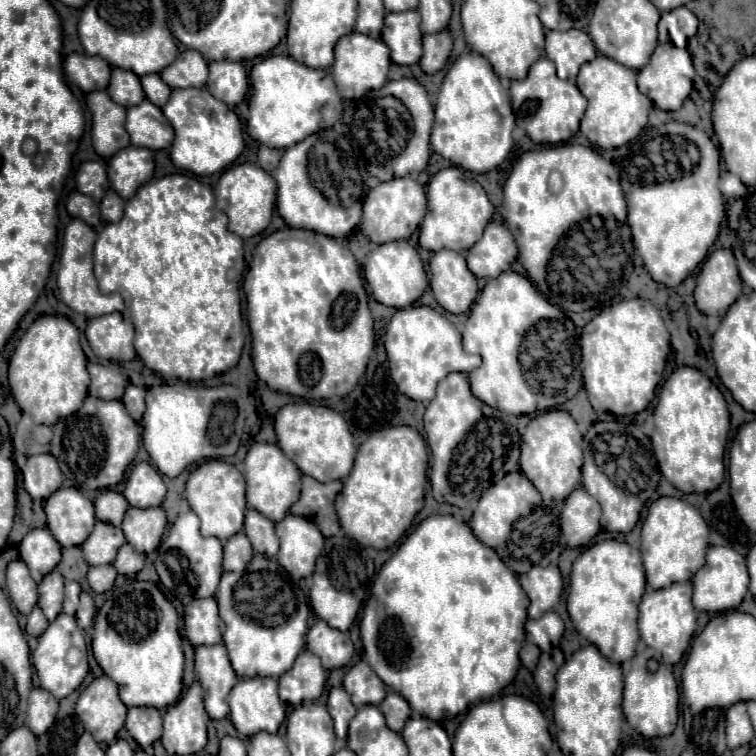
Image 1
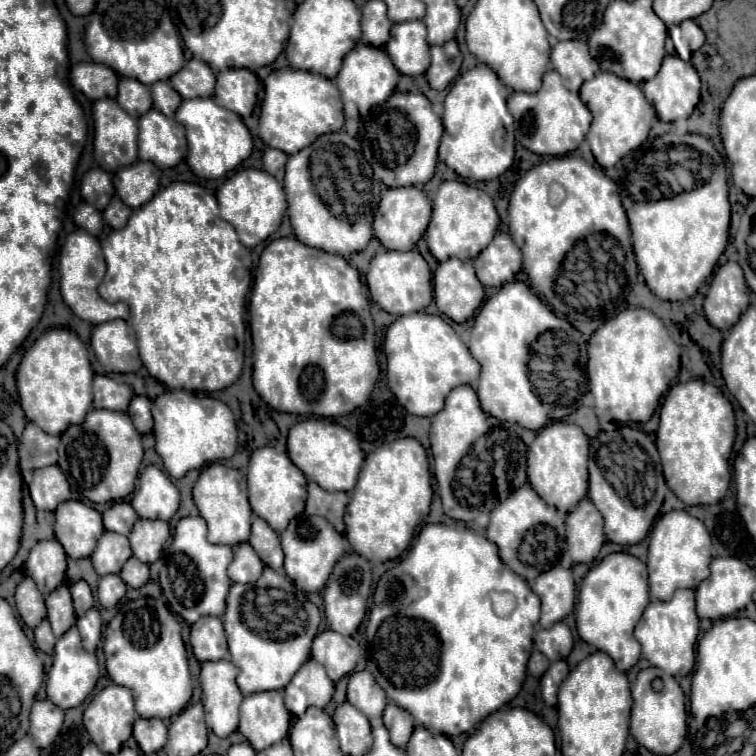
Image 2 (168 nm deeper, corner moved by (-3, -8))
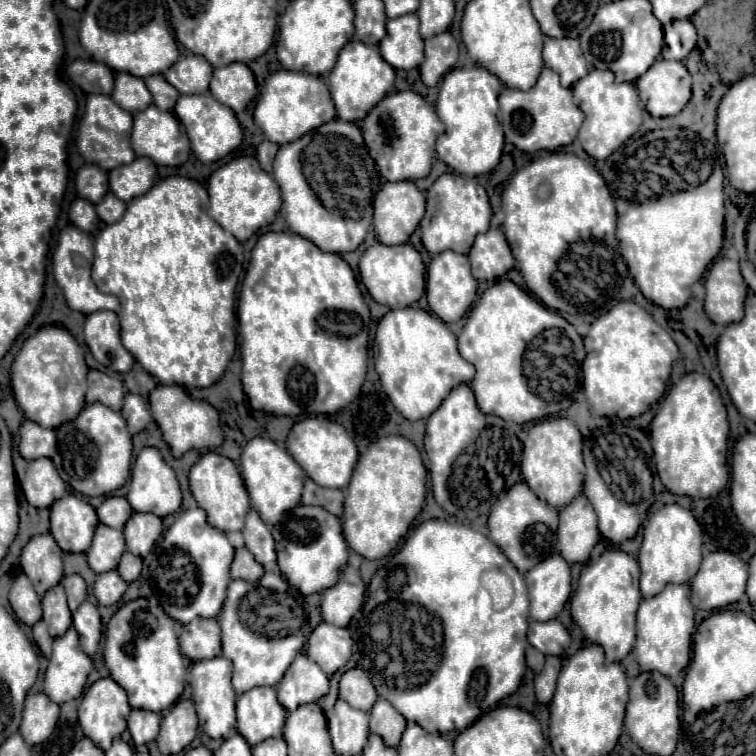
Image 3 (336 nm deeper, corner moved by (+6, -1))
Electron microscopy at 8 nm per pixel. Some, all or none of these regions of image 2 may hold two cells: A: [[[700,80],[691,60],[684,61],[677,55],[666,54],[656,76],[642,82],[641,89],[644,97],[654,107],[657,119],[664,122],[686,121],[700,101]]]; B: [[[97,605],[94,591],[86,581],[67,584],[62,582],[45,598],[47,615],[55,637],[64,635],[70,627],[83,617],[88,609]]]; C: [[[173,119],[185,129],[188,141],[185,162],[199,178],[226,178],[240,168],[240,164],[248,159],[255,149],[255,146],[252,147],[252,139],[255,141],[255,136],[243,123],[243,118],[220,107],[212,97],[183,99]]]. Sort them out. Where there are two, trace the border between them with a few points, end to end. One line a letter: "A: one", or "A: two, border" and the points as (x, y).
A: one
B: two, border (69, 584), (68, 589), (73, 612), (77, 617)
C: one

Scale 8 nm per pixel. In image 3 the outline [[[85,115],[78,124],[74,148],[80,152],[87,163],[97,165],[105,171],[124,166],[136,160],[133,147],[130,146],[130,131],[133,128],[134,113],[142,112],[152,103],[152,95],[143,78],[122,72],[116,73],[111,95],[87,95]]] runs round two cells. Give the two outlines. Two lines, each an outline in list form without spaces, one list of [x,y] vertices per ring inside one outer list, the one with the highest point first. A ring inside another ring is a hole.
[[[125,72],[116,73],[110,96],[119,107],[132,113],[142,112],[152,103],[152,95],[144,79]]]
[[[93,94],[87,95],[85,115],[78,124],[74,148],[80,152],[87,163],[97,165],[105,171],[124,166],[136,160],[133,147],[130,146],[130,131],[133,128],[134,113],[123,110],[114,102],[110,95]]]

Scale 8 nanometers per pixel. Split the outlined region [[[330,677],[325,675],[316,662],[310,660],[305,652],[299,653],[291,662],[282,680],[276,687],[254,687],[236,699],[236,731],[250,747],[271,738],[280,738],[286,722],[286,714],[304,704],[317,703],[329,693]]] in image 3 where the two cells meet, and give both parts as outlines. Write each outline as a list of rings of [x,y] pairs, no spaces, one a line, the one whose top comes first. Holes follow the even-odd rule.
[[[305,652],[295,657],[276,685],[278,702],[288,712],[304,704],[317,703],[329,693],[329,689],[330,677]]]
[[[254,687],[236,699],[236,731],[242,734],[242,738],[250,747],[257,743],[265,742],[271,738],[280,738],[286,722],[286,708],[278,702],[276,687]]]

